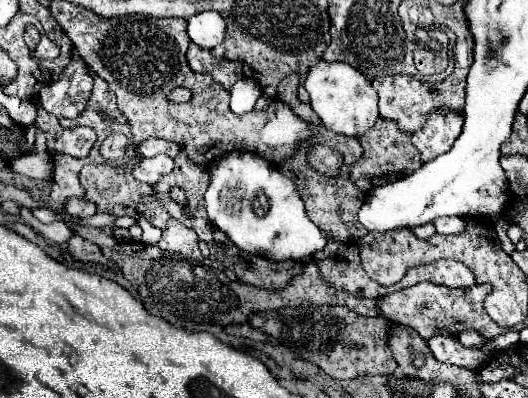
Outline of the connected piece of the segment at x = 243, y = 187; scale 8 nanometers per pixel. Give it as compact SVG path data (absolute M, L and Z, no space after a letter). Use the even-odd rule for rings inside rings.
M230 152L212 164L210 176L210 186L206 190L208 218L214 226L224 230L240 250L276 262L310 262L312 252L328 242L320 228L308 220L296 184L260 156L250 152ZM258 194L268 198L268 208L262 208L262 204L258 208Z

